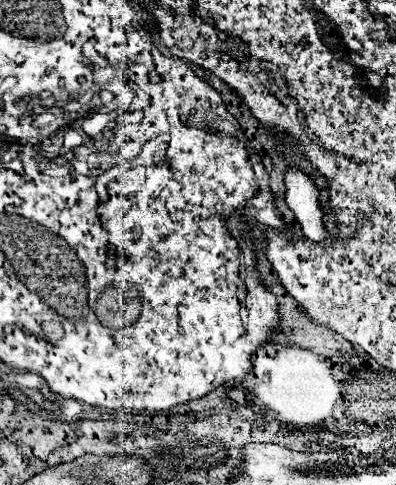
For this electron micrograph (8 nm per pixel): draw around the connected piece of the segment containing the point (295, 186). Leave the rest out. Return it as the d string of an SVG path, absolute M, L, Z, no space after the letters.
M298 169L286 173L286 203L294 211L302 233L312 241L324 241L328 231L322 223L322 209L318 205L318 187L308 175Z

